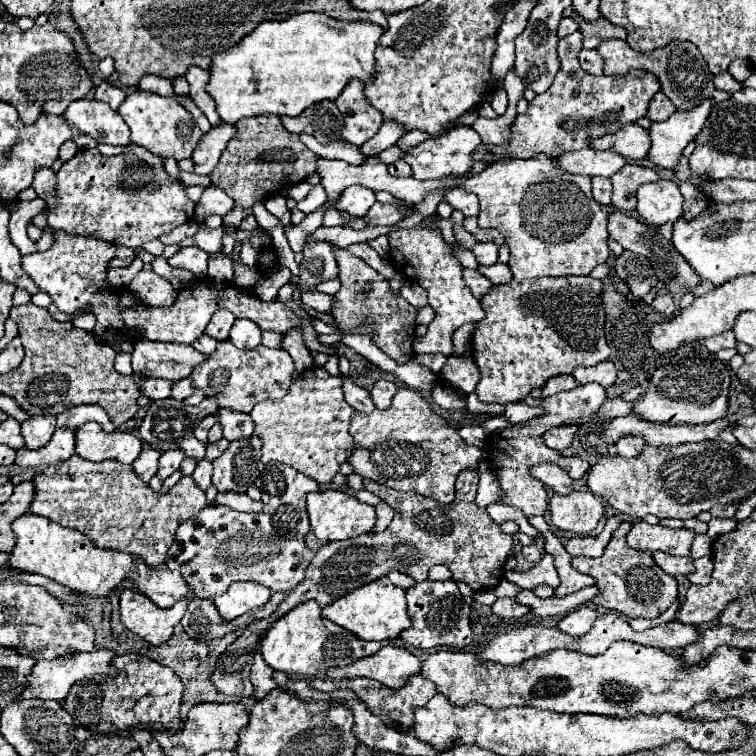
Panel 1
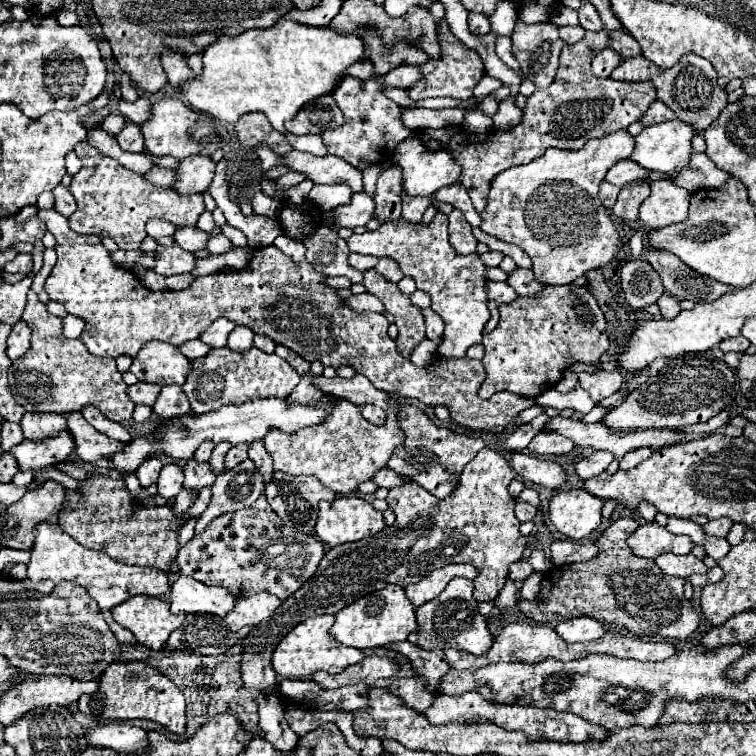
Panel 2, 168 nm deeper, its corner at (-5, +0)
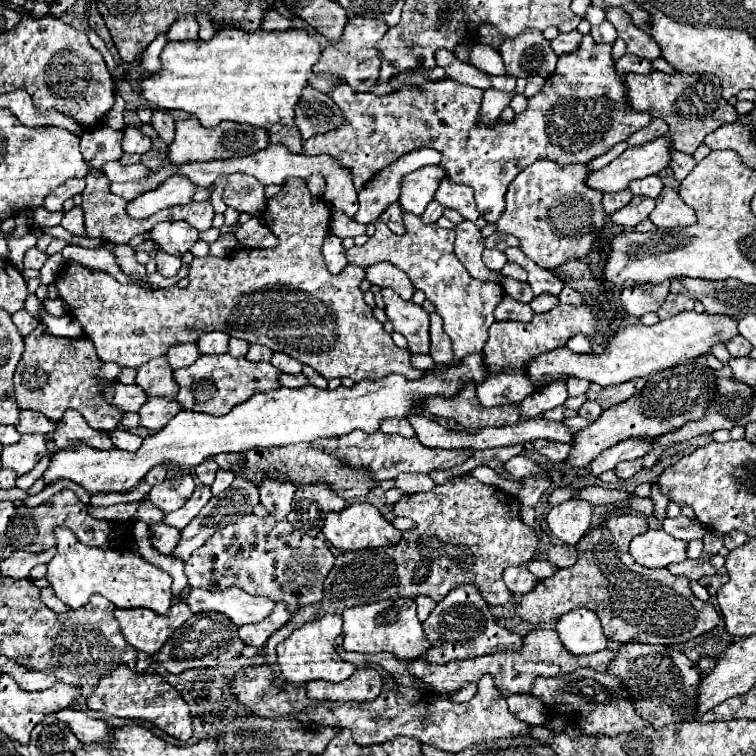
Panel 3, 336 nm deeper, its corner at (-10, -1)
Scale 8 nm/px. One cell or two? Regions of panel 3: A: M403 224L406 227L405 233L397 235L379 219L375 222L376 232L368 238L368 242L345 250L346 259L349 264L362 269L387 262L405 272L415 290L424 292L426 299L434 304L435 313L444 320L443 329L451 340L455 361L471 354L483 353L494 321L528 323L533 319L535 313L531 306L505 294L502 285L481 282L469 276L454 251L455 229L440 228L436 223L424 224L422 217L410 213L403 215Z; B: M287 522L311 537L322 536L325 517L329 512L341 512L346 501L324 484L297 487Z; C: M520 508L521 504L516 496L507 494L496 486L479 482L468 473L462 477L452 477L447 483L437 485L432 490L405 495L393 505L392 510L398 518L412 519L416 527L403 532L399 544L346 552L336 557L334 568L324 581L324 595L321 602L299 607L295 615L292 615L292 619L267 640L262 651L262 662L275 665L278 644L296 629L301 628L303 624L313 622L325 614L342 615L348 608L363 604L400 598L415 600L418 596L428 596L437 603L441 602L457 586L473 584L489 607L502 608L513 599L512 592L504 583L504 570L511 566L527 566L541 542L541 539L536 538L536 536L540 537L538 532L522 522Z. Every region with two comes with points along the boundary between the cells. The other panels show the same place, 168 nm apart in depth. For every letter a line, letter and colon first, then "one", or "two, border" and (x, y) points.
A: two, border (505, 294), (493, 311), (495, 320)
B: one
C: one

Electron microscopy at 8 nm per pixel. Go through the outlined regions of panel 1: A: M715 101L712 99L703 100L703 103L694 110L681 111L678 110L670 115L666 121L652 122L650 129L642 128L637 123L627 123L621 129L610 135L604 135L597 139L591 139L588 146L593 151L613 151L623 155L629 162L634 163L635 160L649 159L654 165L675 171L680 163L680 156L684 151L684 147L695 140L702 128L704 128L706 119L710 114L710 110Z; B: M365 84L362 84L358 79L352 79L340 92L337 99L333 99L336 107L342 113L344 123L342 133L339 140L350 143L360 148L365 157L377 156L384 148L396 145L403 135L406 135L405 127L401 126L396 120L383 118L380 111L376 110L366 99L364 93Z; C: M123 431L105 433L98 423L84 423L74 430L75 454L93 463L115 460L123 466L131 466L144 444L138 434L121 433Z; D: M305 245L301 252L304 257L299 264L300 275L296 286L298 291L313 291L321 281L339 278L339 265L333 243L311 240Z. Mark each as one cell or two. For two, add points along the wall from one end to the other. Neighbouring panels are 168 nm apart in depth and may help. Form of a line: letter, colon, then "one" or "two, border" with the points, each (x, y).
A: two, border (649, 129), (650, 141), (645, 158)
B: two, border (384, 119), (379, 129), (359, 147)
C: one
D: one

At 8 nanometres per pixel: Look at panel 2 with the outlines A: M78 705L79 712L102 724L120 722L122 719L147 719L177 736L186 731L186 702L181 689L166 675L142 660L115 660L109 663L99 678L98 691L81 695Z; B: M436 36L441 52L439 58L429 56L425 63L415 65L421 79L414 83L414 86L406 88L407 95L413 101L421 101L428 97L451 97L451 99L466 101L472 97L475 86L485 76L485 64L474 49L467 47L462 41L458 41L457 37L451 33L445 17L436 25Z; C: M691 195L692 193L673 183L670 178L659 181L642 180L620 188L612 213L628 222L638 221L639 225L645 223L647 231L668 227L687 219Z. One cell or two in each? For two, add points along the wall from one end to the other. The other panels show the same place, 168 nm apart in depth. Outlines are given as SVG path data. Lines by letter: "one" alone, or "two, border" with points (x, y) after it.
A: one
B: one
C: two, border (650, 181), (649, 193), (638, 206), (638, 220)

